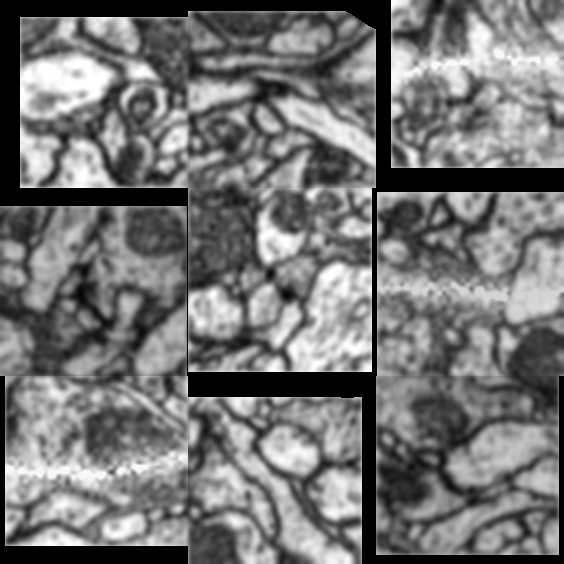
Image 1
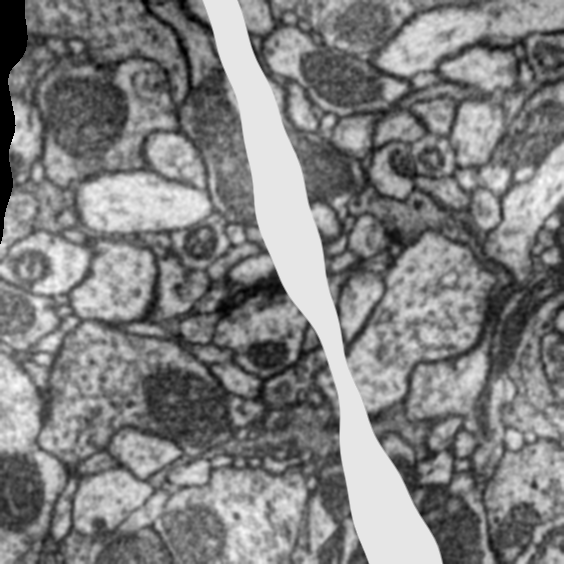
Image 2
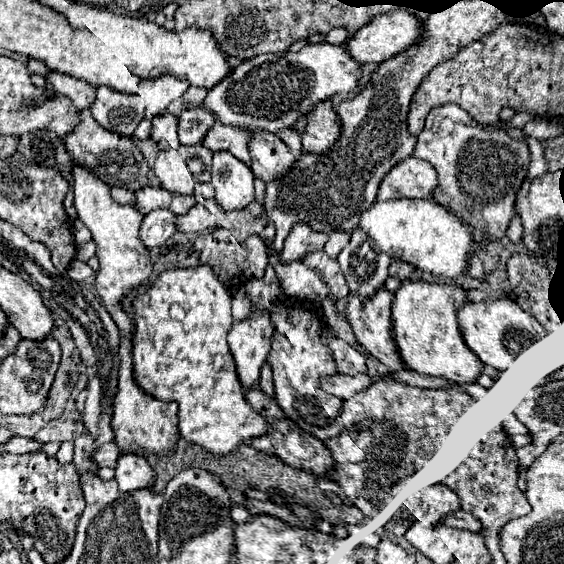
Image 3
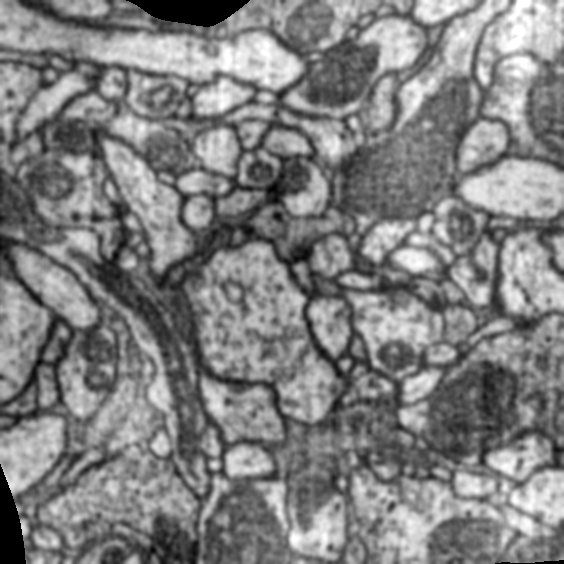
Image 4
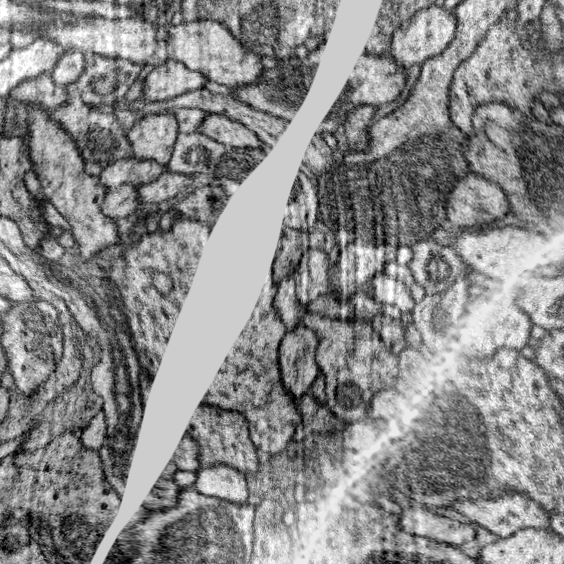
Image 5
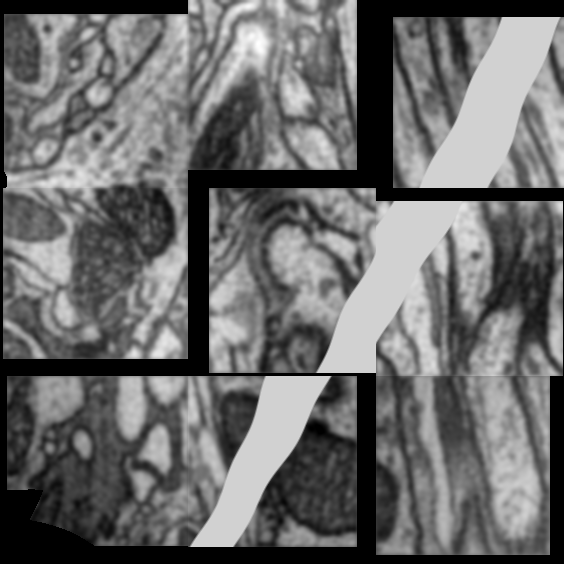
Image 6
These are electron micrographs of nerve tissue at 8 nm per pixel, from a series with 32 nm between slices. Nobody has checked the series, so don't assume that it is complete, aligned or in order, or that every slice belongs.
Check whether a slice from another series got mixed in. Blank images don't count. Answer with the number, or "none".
6

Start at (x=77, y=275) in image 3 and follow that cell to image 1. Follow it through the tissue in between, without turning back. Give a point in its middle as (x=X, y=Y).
(x=86, y=318)

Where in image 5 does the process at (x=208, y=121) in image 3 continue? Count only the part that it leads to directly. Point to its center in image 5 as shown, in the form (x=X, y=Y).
(x=189, y=118)

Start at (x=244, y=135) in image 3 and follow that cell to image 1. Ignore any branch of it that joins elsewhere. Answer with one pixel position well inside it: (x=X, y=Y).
(x=487, y=541)

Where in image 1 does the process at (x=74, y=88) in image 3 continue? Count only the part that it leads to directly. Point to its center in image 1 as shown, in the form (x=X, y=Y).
(x=268, y=123)

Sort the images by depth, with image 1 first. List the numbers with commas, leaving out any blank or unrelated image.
1, 5, 4, 2, 3

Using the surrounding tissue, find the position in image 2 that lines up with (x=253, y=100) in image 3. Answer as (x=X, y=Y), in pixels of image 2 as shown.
(x=357, y=91)

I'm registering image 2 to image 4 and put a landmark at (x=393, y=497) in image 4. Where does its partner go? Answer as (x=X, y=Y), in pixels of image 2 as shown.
(x=265, y=491)

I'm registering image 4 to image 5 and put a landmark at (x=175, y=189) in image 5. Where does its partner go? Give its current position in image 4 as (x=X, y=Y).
(x=243, y=206)

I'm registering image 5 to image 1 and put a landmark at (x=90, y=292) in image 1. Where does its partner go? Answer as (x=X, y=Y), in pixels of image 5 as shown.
(x=39, y=227)

